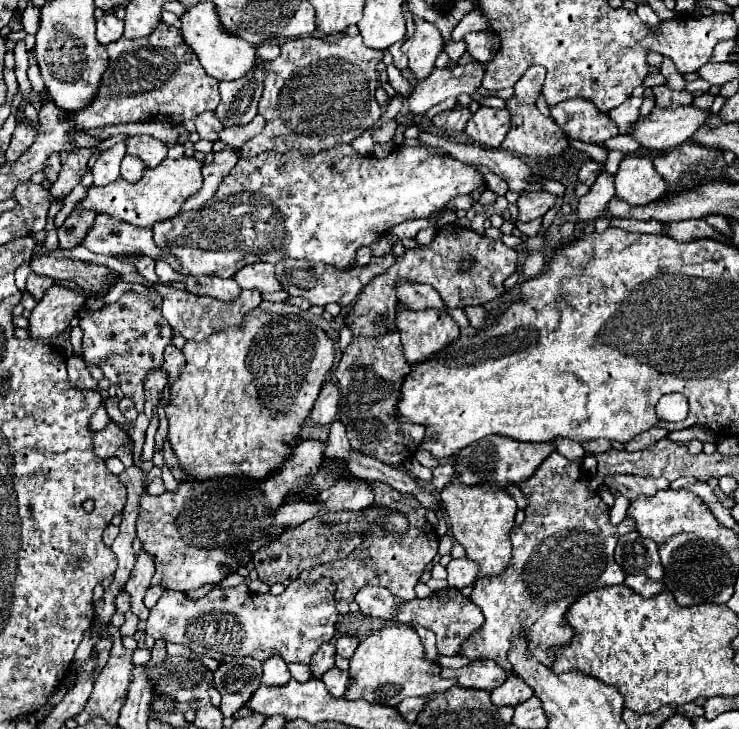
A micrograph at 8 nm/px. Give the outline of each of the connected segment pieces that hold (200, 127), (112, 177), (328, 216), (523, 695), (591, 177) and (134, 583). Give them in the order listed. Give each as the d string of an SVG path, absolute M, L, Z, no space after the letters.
M208 111L208 113L202 113L200 117L196 117L196 133L202 137L202 139L208 139L213 143L215 152L223 148L223 143L219 140L220 121L216 121L216 113L214 111Z
M119 142L102 151L92 167L94 185L108 185L120 177L120 161L126 155L126 143Z
M338 145L318 155L288 153L260 153L250 159L240 159L232 173L220 183L216 195L208 199L198 211L188 211L152 227L156 245L176 255L182 261L184 275L218 275L234 277L244 265L284 259L306 259L350 269L356 249L374 243L390 227L406 221L430 217L460 195L470 195L480 185L486 185L484 175L452 157L430 153L426 147L396 147L388 157L362 157L350 145Z
M512 675L508 677L502 685L498 685L496 689L490 691L490 699L494 705L512 705L516 707L518 703L530 699L534 695L534 691L524 683L522 677L518 675Z
M586 161L582 167L580 167L580 173L578 173L578 183L584 183L588 187L594 185L598 173L600 173L600 165L596 161Z
M140 553L136 557L136 565L132 569L132 575L124 587L124 591L130 595L130 611L134 615L138 615L138 619L146 621L148 619L148 609L144 607L142 599L144 599L144 593L146 589L150 587L150 579L154 575L154 561L148 553Z

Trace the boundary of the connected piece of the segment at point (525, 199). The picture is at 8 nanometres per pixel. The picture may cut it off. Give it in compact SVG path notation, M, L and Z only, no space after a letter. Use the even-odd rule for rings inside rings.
M530 191L522 193L518 199L518 219L520 221L534 221L544 217L544 213L556 203L556 195L548 191Z

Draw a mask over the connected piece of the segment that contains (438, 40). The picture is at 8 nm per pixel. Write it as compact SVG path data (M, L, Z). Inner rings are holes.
M418 17L414 19L414 23L416 23L416 33L404 39L402 53L408 57L408 67L414 79L422 81L432 73L434 63L442 51L444 39L436 29L436 25Z

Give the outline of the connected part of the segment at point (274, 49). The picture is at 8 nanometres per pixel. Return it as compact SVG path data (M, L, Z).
M262 43L262 45L258 45L258 47L256 47L256 53L258 53L258 57L260 57L260 59L272 61L272 59L276 59L276 57L278 57L280 47L278 47L278 45L274 45L274 43Z

